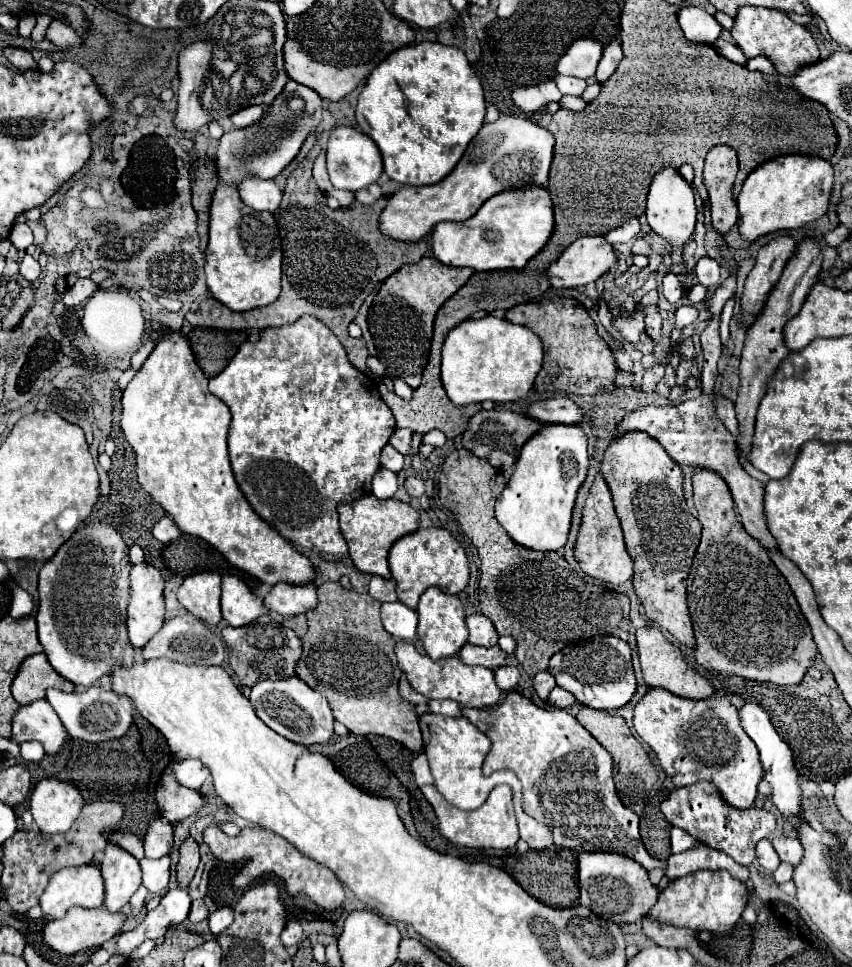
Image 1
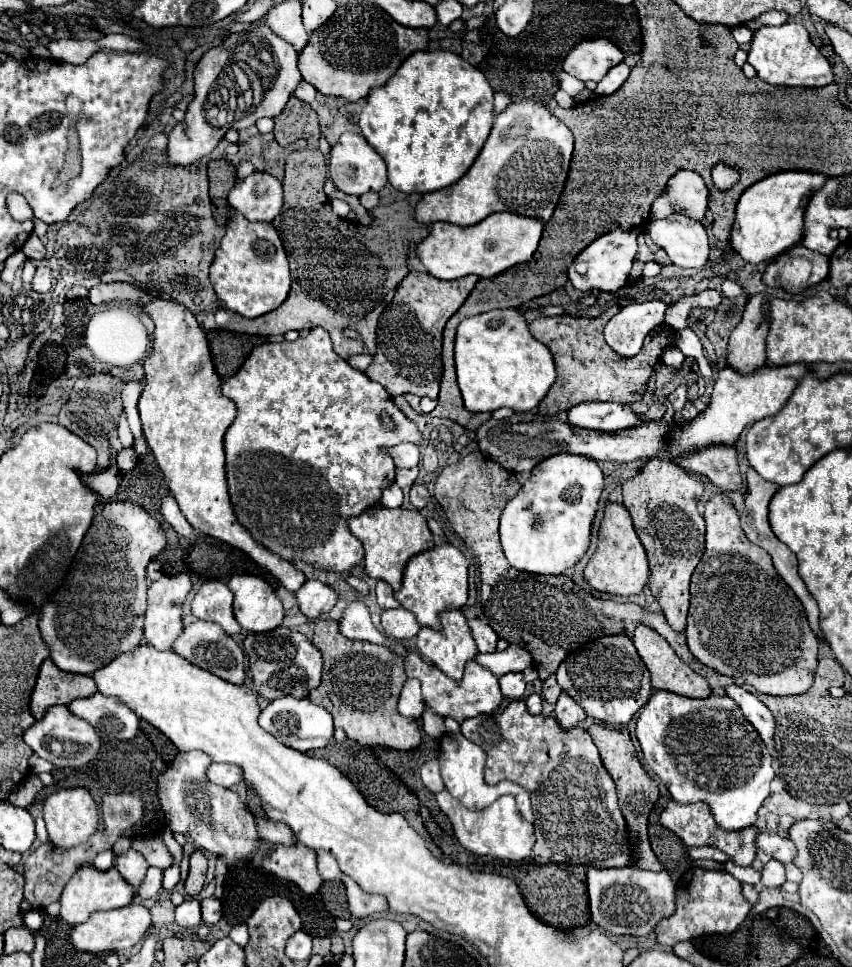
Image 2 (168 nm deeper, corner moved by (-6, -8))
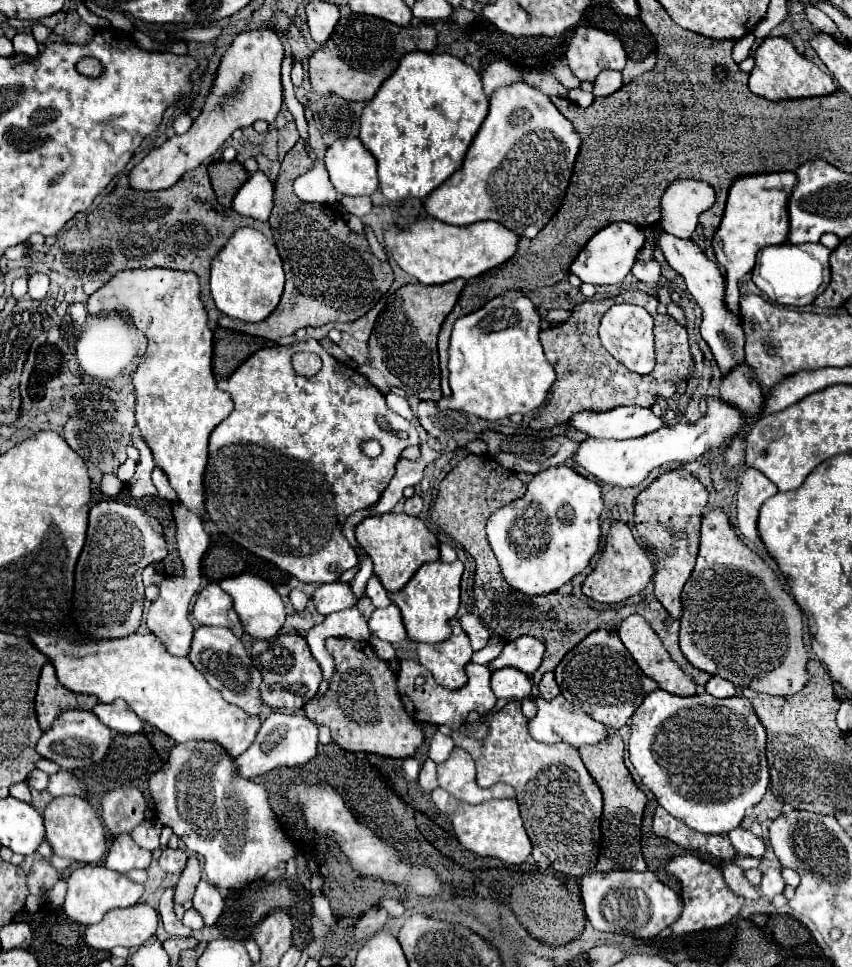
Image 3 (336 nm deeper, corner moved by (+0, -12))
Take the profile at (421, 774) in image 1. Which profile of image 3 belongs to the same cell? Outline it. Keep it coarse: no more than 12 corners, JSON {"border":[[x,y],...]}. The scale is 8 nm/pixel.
{"border":[[430,758],[422,766],[418,782],[426,792],[438,786],[436,764]]}

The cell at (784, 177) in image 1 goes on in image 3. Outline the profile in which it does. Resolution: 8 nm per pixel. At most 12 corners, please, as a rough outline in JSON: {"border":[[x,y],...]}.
{"border":[[794,172],[738,178],[712,238],[726,292],[784,244]]}

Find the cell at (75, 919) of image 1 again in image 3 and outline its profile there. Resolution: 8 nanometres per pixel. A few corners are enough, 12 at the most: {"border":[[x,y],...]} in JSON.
{"border":[[148,904],[112,908],[84,930],[96,950],[138,948],[158,928]]}

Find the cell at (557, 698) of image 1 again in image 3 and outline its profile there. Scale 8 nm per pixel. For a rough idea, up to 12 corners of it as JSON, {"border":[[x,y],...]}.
{"border":[[562,694],[536,698],[532,738],[574,748],[608,736],[606,726]]}

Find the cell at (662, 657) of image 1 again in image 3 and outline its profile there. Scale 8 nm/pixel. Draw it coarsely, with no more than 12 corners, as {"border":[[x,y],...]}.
{"border":[[638,614],[618,628],[622,644],[658,688],[696,694],[692,676],[670,658]]}

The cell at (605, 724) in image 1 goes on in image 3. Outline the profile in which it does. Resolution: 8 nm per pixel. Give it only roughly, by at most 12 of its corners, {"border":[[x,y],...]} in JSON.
{"border":[[612,732],[580,756],[604,794],[596,870],[646,870],[646,794]]}

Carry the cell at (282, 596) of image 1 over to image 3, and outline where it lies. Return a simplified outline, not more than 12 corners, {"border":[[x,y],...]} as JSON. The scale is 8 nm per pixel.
{"border":[[320,584],[312,604],[320,614],[350,608],[356,602],[350,584]]}

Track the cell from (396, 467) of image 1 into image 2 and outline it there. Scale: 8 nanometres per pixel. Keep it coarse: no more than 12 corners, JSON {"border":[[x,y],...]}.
{"border":[[416,444],[390,450],[396,468],[414,468],[420,462]]}

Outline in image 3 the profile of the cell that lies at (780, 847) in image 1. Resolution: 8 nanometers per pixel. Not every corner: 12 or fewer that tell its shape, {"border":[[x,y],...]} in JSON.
{"border":[[746,828],[728,834],[742,856],[764,858],[766,844]]}

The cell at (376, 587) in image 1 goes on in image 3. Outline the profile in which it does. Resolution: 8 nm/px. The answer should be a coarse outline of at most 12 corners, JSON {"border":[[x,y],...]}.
{"border":[[376,576],[366,584],[366,596],[376,608],[392,604]]}

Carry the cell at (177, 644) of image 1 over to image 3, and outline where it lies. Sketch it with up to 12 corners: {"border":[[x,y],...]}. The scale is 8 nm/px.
{"border":[[196,628],[188,660],[258,714],[262,676],[228,628]]}

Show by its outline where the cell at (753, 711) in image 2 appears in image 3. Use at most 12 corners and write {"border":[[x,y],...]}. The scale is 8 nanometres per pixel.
{"border":[[712,676],[706,692],[716,698],[736,696],[732,682]]}

